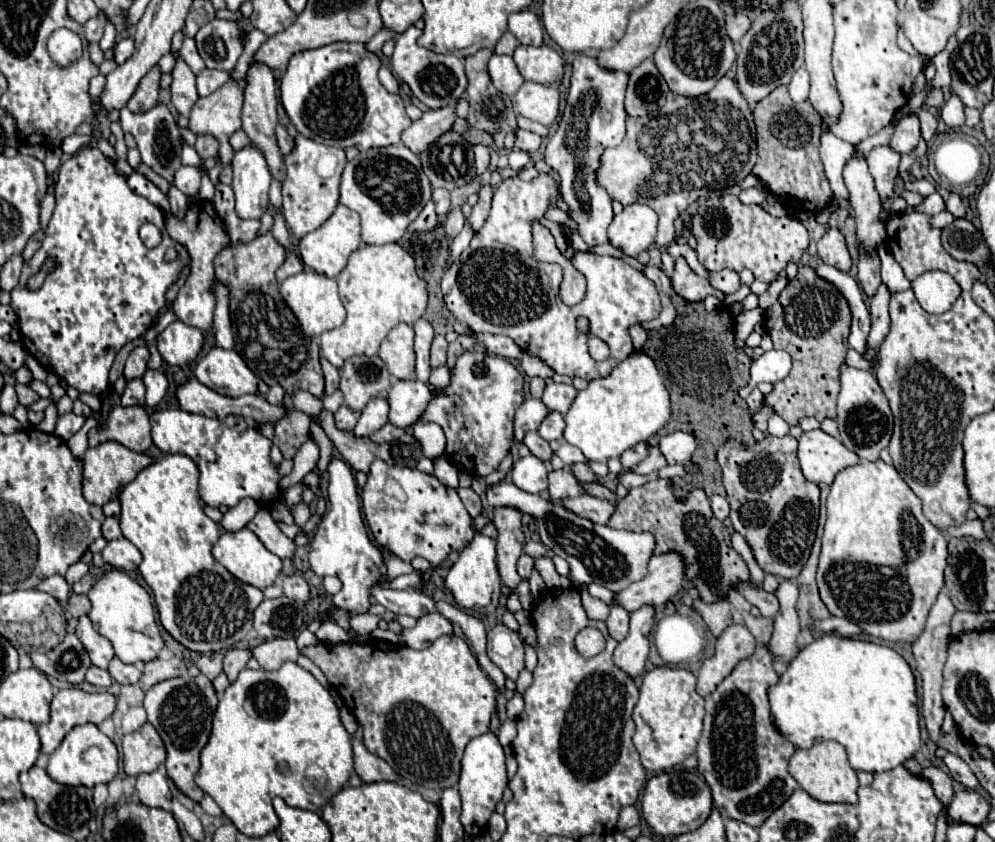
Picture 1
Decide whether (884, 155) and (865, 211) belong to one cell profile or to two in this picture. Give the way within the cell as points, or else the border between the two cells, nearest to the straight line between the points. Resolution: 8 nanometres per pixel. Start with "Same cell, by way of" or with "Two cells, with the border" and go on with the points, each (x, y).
Two cells, with the border (866, 158), (869, 172), (872, 174), (876, 191), (882, 202)

